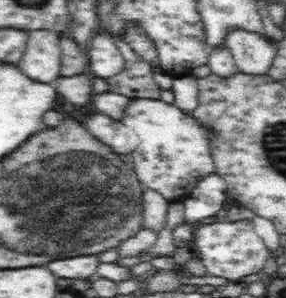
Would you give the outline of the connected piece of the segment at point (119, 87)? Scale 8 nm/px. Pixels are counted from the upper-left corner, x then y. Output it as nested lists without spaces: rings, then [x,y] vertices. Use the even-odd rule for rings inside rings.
[[[124,39],[116,41],[119,52],[122,53],[125,66],[112,77],[106,78],[108,91],[125,95],[129,98],[144,98],[160,100],[162,87],[154,85],[154,77],[150,77],[150,69],[130,53],[130,45]]]

